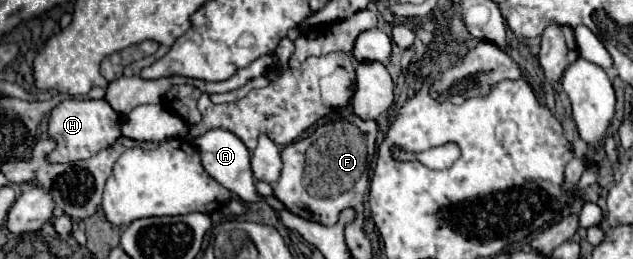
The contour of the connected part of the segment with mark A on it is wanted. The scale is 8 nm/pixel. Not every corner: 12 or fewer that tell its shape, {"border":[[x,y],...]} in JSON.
{"border":[[229,130],[193,140],[205,172],[243,202],[285,206],[255,188],[247,146]]}

